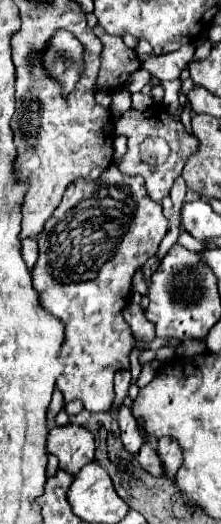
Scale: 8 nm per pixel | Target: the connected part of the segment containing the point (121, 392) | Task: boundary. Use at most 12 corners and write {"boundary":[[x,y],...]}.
{"boundary":[[121,369],[115,373],[115,401],[119,407],[127,397],[131,373]]}

